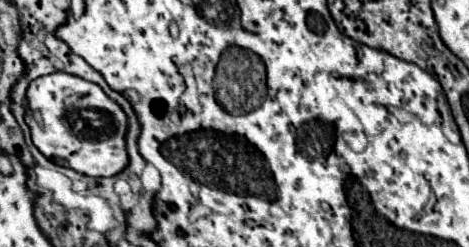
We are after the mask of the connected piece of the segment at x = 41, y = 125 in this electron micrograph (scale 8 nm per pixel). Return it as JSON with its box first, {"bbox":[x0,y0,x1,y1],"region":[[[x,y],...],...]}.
{"bbox":[25,71,127,177],"region":[[[55,71],[53,75],[31,81],[25,99],[25,121],[31,129],[31,141],[47,159],[59,161],[63,167],[89,177],[113,177],[127,167],[127,117],[101,87]]]}

